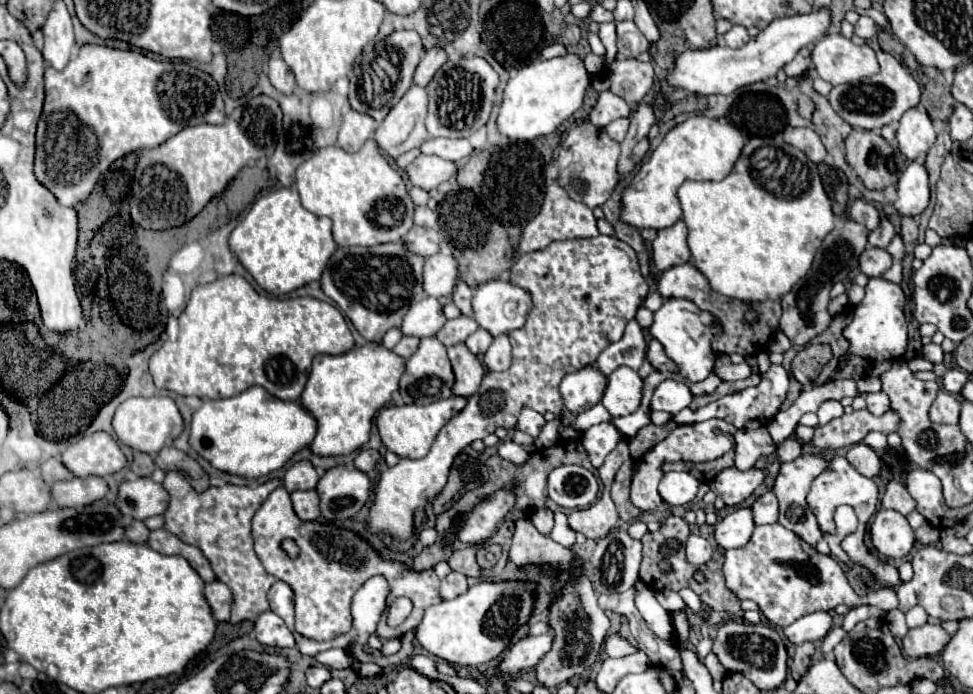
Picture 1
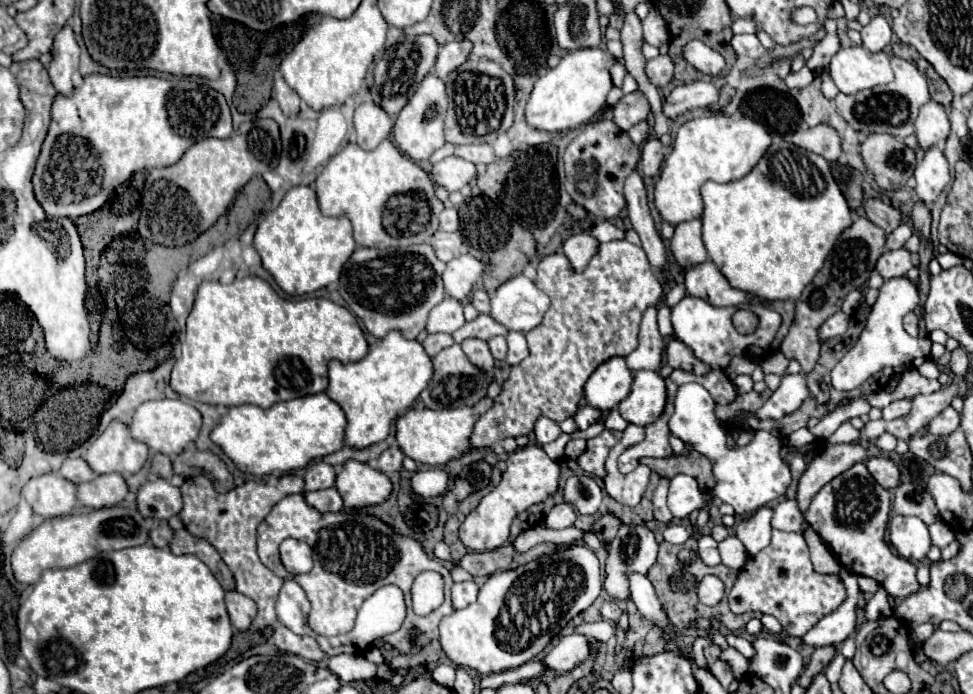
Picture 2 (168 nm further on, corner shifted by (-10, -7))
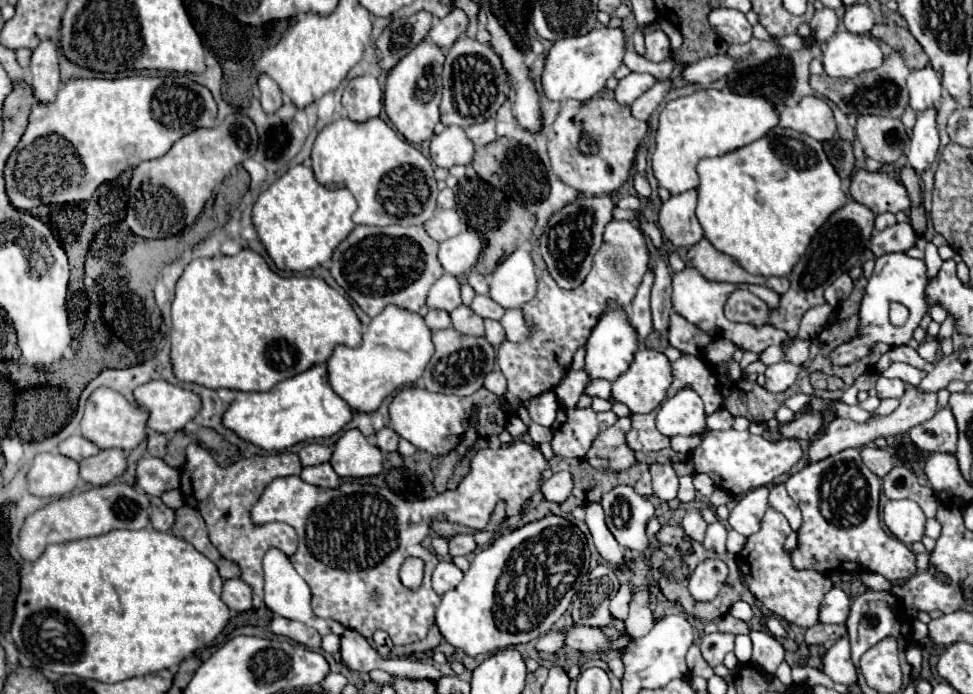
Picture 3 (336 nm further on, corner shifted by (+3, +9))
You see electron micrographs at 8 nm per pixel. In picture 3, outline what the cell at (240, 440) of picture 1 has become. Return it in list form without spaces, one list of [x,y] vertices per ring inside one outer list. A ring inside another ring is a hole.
[[[319,364],[275,384],[269,392],[235,392],[235,400],[223,414],[223,426],[235,432],[241,440],[267,452],[281,452],[305,440],[337,434],[351,416],[353,412],[347,402],[329,386],[325,364]]]

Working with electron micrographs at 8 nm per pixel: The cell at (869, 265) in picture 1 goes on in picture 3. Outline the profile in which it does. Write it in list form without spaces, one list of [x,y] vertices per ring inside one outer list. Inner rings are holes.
[[[903,222],[885,228],[883,232],[877,232],[871,238],[869,248],[875,256],[883,256],[891,252],[907,252],[911,246],[915,246],[915,242],[917,242],[917,234],[913,232],[909,222]]]

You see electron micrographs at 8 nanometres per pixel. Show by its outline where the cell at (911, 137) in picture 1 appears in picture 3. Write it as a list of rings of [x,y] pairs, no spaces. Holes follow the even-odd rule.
[[[931,68],[913,70],[907,78],[909,90],[909,106],[915,112],[923,112],[923,108],[937,108],[941,102],[941,76]]]

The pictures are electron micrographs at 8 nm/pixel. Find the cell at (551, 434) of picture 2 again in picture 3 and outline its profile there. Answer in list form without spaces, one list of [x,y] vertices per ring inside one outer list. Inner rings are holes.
[[[545,392],[541,396],[535,396],[527,404],[527,412],[529,412],[531,420],[535,424],[541,424],[541,426],[547,426],[547,428],[555,422],[557,410],[559,410],[559,402],[557,402],[555,392]]]

